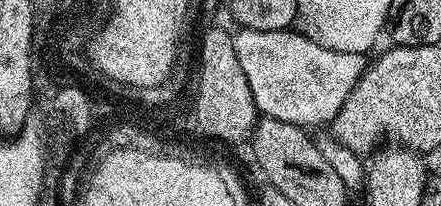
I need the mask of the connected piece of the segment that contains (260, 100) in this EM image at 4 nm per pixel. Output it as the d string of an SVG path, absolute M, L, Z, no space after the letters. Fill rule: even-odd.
M238 29L233 37L238 64L259 112L297 127L315 129L320 123L333 124L368 66L366 55L324 49L298 29Z

